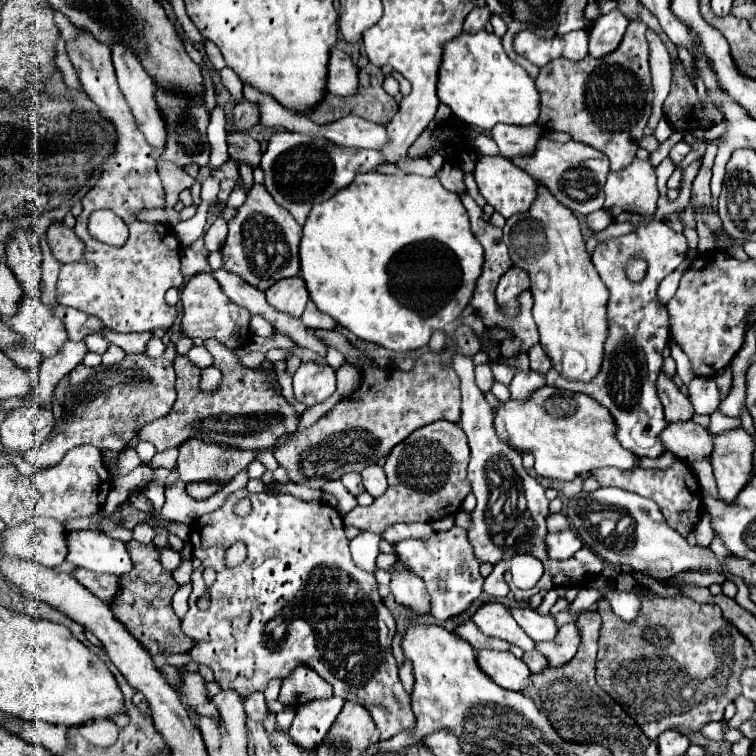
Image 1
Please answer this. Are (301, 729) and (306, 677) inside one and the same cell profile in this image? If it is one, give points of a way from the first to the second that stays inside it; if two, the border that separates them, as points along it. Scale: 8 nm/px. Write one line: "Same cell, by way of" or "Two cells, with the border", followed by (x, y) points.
Two cells, with the border (295, 710), (298, 709), (300, 706), (307, 704), (308, 702), (313, 702), (314, 700), (319, 699), (331, 698), (333, 695)

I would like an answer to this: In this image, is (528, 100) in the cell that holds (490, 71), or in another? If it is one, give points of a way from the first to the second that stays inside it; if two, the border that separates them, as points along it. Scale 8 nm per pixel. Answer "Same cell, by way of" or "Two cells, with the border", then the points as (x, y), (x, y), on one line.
Same cell, by way of (491, 69), (510, 83)

